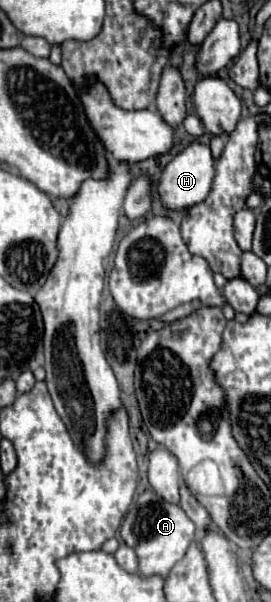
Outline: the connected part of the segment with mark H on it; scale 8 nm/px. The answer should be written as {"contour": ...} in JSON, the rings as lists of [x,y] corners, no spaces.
{"contour":[[[193,141],[181,153],[177,153],[171,159],[171,163],[167,163],[167,167],[163,169],[159,179],[159,197],[171,209],[193,207],[207,197],[207,193],[213,187],[213,179],[215,179],[215,159],[211,155],[209,145]]]}

